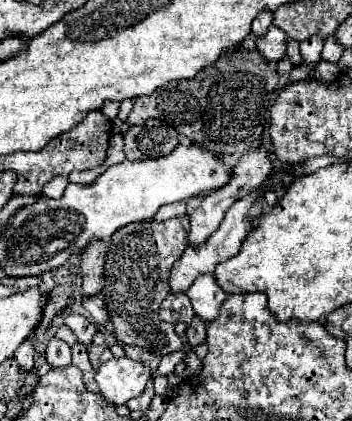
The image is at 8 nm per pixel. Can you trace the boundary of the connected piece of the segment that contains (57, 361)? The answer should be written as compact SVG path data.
M50 339L48 343L48 349L46 349L46 361L52 369L58 369L58 367L68 367L70 365L70 347L60 341L60 339Z

